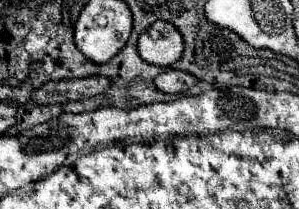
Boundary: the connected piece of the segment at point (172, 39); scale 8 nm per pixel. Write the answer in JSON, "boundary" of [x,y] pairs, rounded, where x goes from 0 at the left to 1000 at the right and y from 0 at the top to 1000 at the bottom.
{"boundary":[[[518,100],[472,148],[458,196],[458,254],[485,301],[525,321],[572,321],[612,254],[605,158],[552,100]]]}

